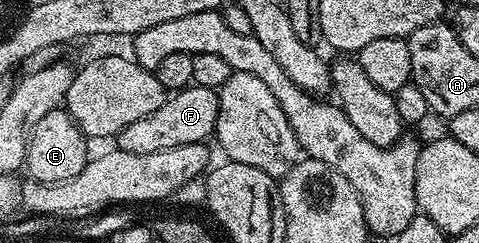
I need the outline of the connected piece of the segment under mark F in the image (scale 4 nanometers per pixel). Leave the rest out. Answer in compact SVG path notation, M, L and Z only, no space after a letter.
M191 84L185 89L177 89L171 95L165 96L162 107L158 107L158 111L150 111L150 115L142 115L142 119L130 123L130 127L122 127L122 131L114 138L114 145L122 151L130 151L130 155L150 155L154 151L170 151L174 147L186 147L186 143L207 142L215 134L217 123L217 90Z

